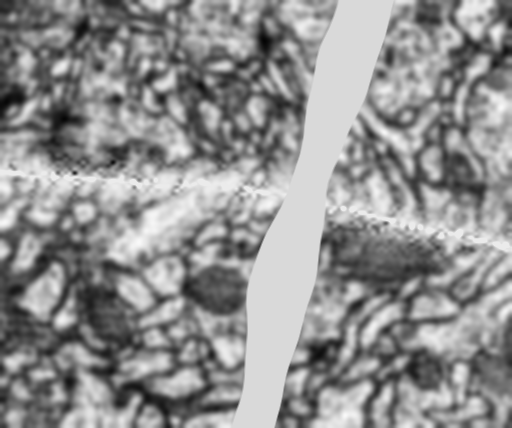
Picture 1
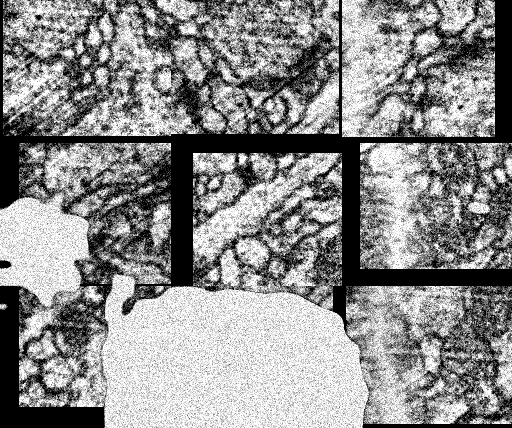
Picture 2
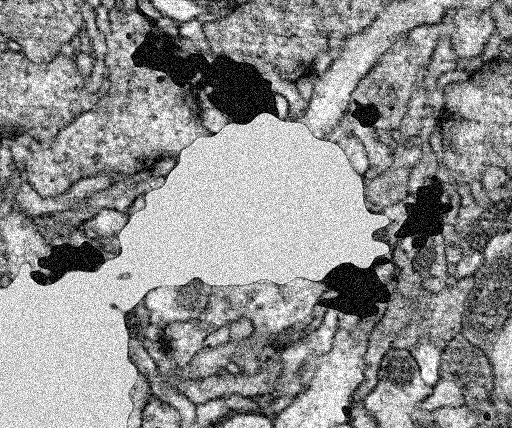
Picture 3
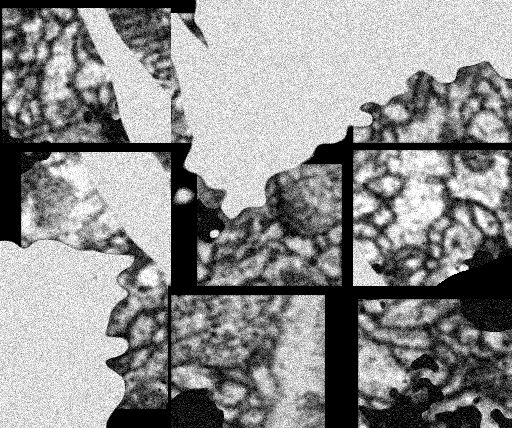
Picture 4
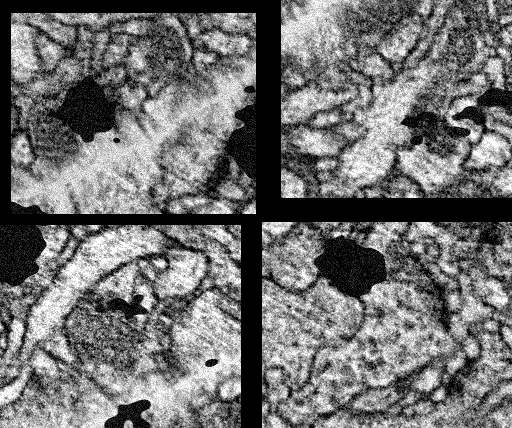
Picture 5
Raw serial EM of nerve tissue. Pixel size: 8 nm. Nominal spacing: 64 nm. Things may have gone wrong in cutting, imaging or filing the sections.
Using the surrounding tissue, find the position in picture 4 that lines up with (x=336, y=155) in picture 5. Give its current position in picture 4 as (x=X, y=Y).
(x=389, y=205)

